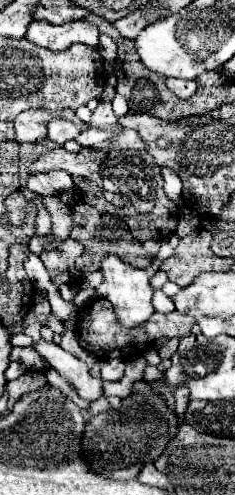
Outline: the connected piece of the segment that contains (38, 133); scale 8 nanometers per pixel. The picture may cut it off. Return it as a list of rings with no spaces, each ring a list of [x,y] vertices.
[[[26,110],[22,114],[18,114],[16,118],[16,142],[24,144],[24,142],[32,142],[38,144],[46,138],[46,126],[50,122],[50,118],[54,116],[62,116],[62,112],[46,112],[46,110]]]

